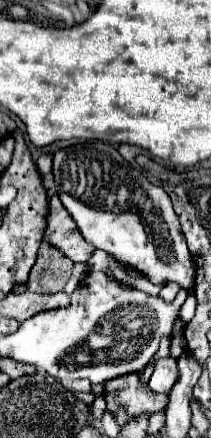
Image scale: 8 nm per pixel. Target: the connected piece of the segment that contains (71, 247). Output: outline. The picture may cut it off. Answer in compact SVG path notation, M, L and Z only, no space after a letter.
M54 194L50 198L48 204L48 222L46 222L46 230L44 230L44 242L56 246L58 250L64 250L64 254L72 260L72 262L86 262L94 250L92 244L88 244L74 220L70 218L70 214L66 212L66 208L62 206L60 198Z

